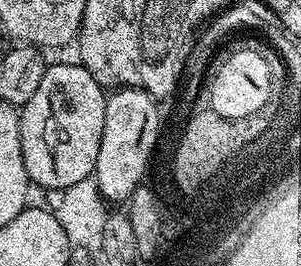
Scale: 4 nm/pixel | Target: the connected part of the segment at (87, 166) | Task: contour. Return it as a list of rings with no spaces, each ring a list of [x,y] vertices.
[[[79,62],[45,66],[42,82],[38,84],[34,97],[19,108],[22,161],[26,161],[26,173],[35,186],[37,183],[40,187],[49,187],[55,193],[61,193],[68,186],[93,178],[98,149],[102,145],[102,125],[106,121],[107,104],[105,88]]]

